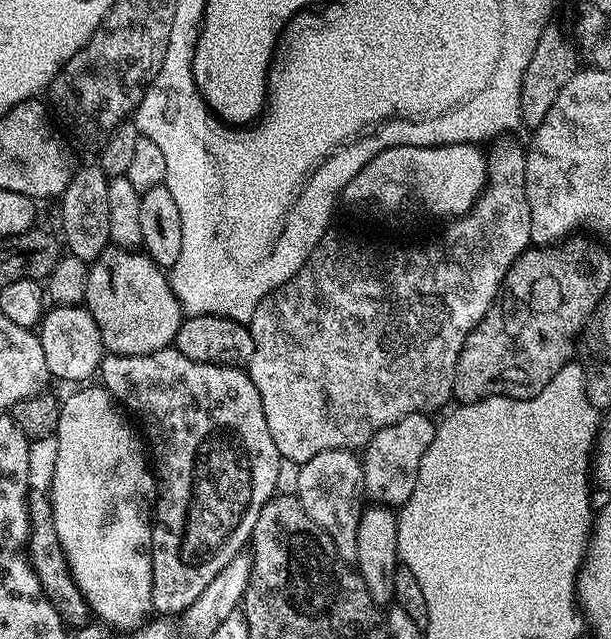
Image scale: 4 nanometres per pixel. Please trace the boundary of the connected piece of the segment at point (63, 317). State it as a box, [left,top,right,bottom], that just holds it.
[36,305,104,384]

